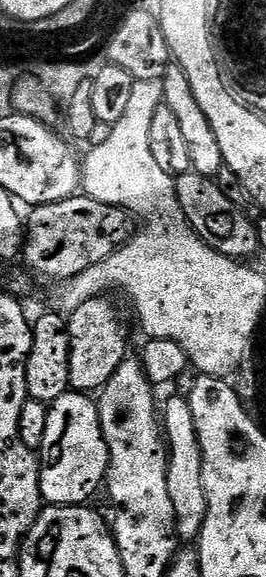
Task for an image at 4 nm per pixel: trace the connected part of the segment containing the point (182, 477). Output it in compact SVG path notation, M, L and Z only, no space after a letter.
M186 397L171 398L161 410L161 430L167 445L167 479L169 501L173 504L175 531L184 543L191 544L199 537L205 524L205 484L201 480L201 448L193 408Z

